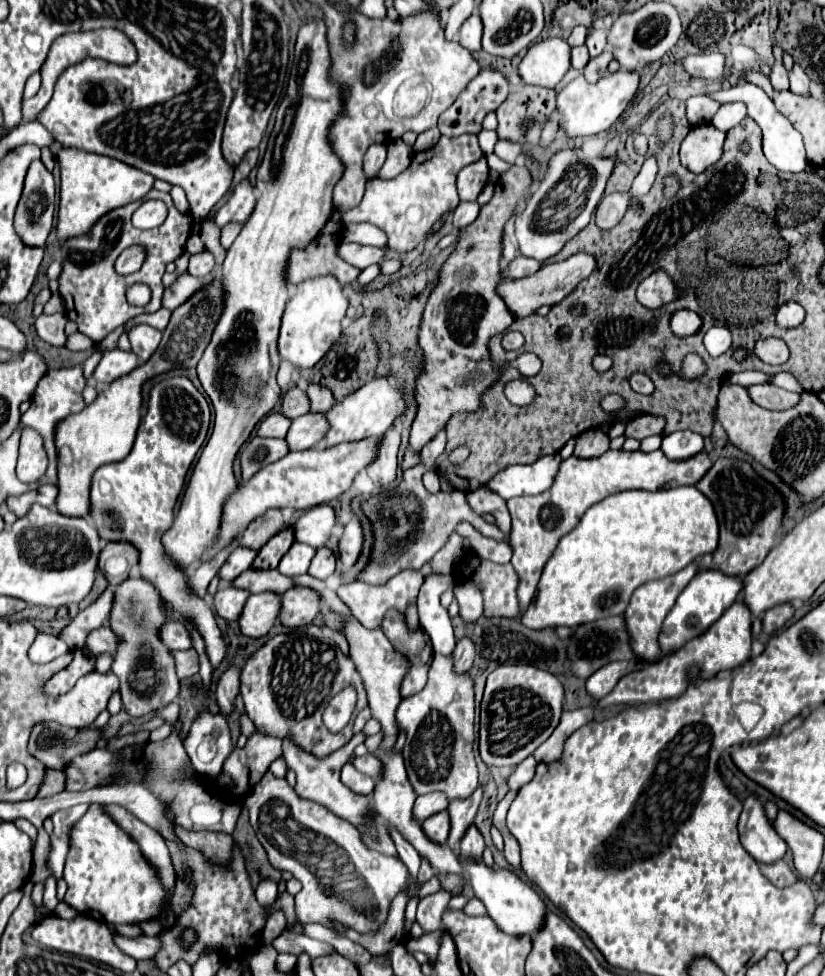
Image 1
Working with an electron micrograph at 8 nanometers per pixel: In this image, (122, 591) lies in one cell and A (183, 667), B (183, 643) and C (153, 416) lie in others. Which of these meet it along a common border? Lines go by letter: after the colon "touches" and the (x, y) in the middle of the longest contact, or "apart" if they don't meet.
A: touches (174, 666)
B: touches (161, 639)
C: touches (152, 583)

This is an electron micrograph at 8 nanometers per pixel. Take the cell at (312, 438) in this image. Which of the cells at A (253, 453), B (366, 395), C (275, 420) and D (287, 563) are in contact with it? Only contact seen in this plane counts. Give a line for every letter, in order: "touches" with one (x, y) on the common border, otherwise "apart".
A: touches (287, 444)
B: touches (327, 428)
C: touches (288, 428)
D: apart

